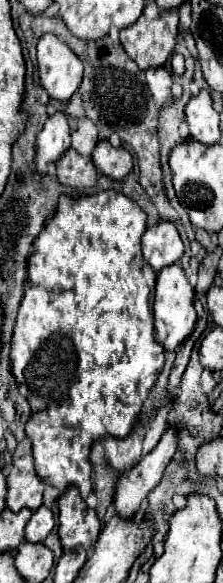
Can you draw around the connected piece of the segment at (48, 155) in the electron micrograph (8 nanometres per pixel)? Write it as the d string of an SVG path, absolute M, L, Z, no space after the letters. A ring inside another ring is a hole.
M63 111L53 113L43 131L37 135L37 173L45 175L49 171L49 163L57 161L71 147L71 127L69 119Z

